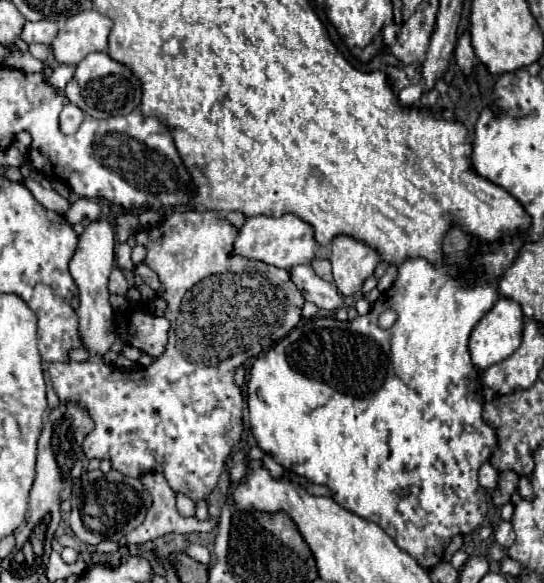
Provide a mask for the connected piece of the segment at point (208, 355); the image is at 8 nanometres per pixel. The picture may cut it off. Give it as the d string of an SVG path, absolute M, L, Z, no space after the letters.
M211 210L173 212L157 226L133 230L135 242L147 248L145 264L157 272L163 286L161 298L167 302L163 316L171 324L165 352L157 356L149 368L131 370L129 374L121 374L121 370L99 358L49 364L49 376L59 400L63 404L79 404L95 422L93 430L83 440L87 458L109 458L113 468L125 476L143 476L149 470L157 470L165 474L175 492L183 492L193 500L211 494L231 448L239 442L243 432L243 394L233 382L237 366L247 360L245 352L253 346L255 350L267 350L287 336L299 324L305 302L301 292L295 292L289 270L239 256L233 246L237 234L239 228Z

